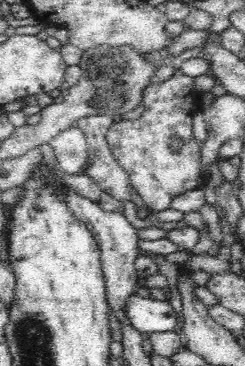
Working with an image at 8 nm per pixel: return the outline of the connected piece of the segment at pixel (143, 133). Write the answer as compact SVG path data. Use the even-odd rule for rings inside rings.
M178 68L170 79L144 89L144 112L140 118L112 123L106 134L108 147L124 172L128 173L131 188L138 192L146 208L150 208L150 218L156 212L170 208L175 196L201 186L201 145L193 133L193 120L198 112L197 98L194 78ZM172 136L181 142L179 149L170 147Z

